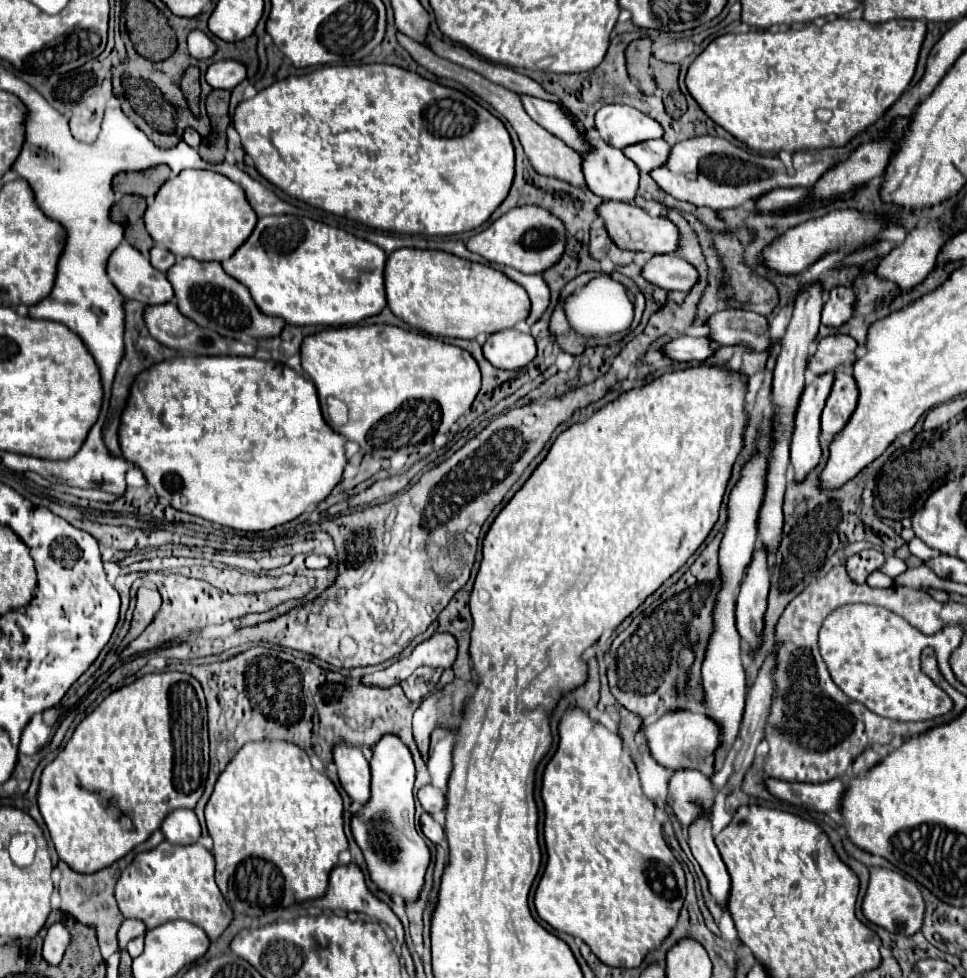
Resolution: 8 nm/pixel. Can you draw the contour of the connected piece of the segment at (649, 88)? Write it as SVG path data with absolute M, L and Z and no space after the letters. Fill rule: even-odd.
M649 38L633 40L625 50L627 74L631 80L635 80L639 84L641 92L647 96L655 92L655 80L649 72L649 58L651 58L651 40Z

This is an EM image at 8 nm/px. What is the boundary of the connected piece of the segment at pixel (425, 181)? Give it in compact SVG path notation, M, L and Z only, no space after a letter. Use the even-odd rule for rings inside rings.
M363 64L363 66L325 66L305 76L289 76L285 80L277 80L271 86L259 90L253 98L243 100L235 114L233 124L241 136L241 144L245 152L253 158L257 172L269 180L273 186L283 190L285 194L303 200L315 208L321 208L331 214L349 216L351 220L363 222L371 228L407 232L407 234L427 234L431 236L456 235L479 228L493 210L505 200L509 194L513 174L515 174L515 152L509 138L507 128L499 118L495 118L489 110L479 106L467 94L459 90L451 90L439 86L437 82L425 80L415 72L403 70L391 64Z

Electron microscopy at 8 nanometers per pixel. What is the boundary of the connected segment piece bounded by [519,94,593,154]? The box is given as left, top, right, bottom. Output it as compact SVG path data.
M519 94L519 98L523 102L525 112L537 124L541 124L545 130L549 130L551 134L561 138L567 146L571 146L579 154L587 154L589 150L593 150L587 136L575 126L571 116L565 114L565 110L557 102L535 98L535 96L529 96L529 94Z

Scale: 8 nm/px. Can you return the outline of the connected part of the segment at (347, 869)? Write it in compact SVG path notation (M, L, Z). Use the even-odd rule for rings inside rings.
M347 864L347 866L335 866L331 870L331 878L329 878L329 888L327 894L319 900L313 900L313 906L319 908L329 908L329 910L355 910L355 912L363 912L367 916L379 918L383 922L387 922L395 934L397 940L404 943L404 929L399 922L399 918L393 914L393 910L383 904L381 900L377 900L365 886L365 876L359 870L357 864Z

